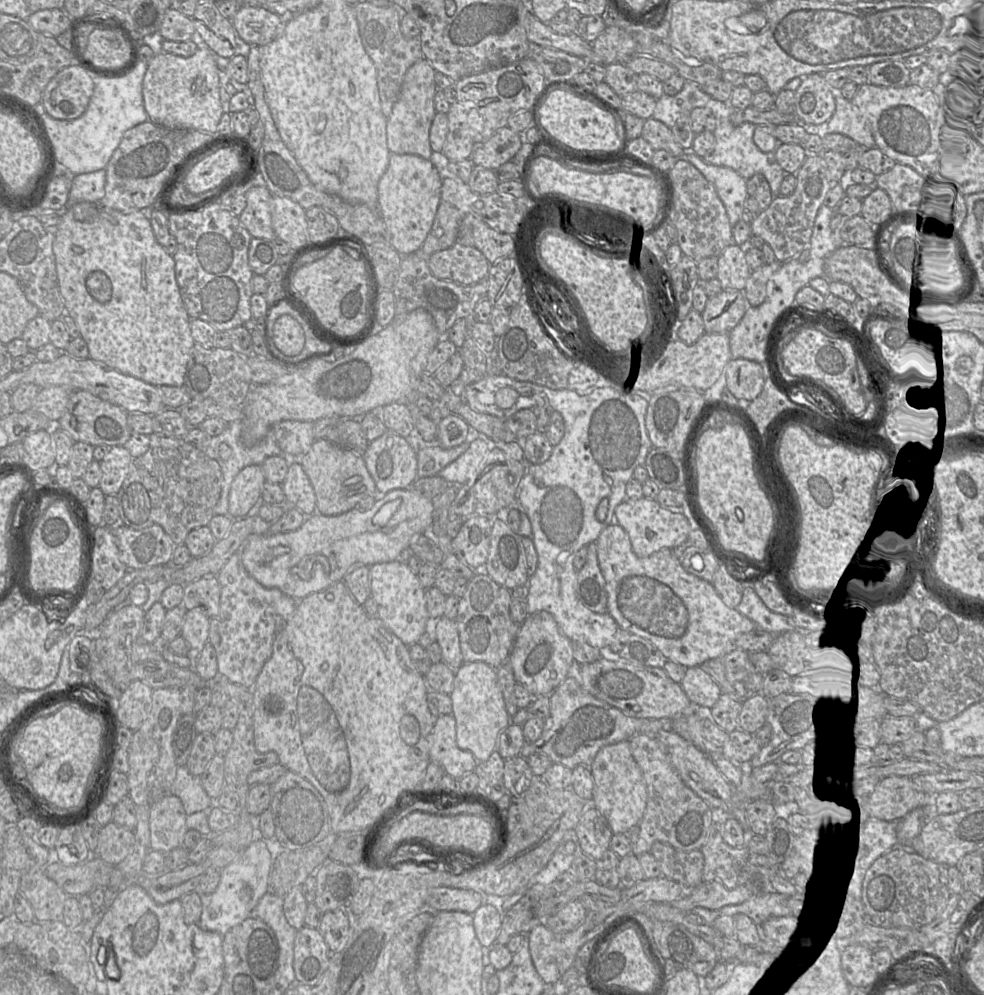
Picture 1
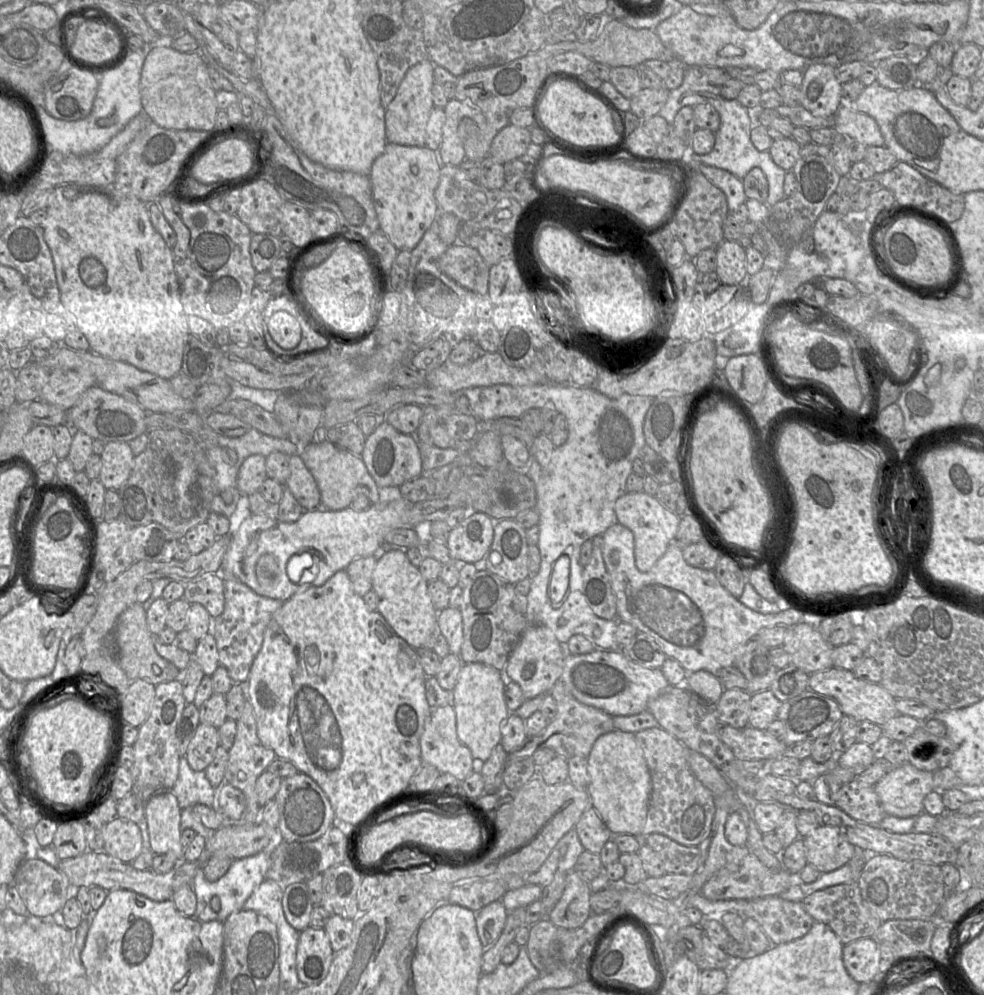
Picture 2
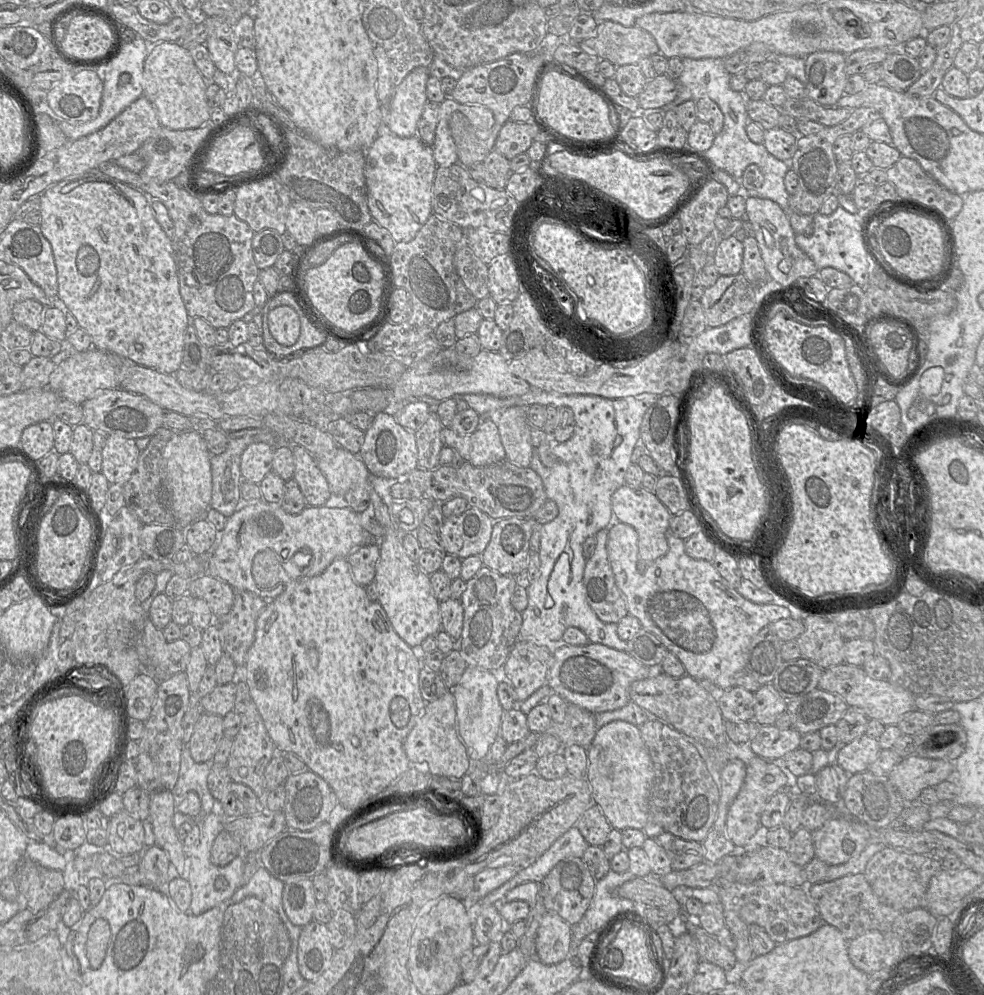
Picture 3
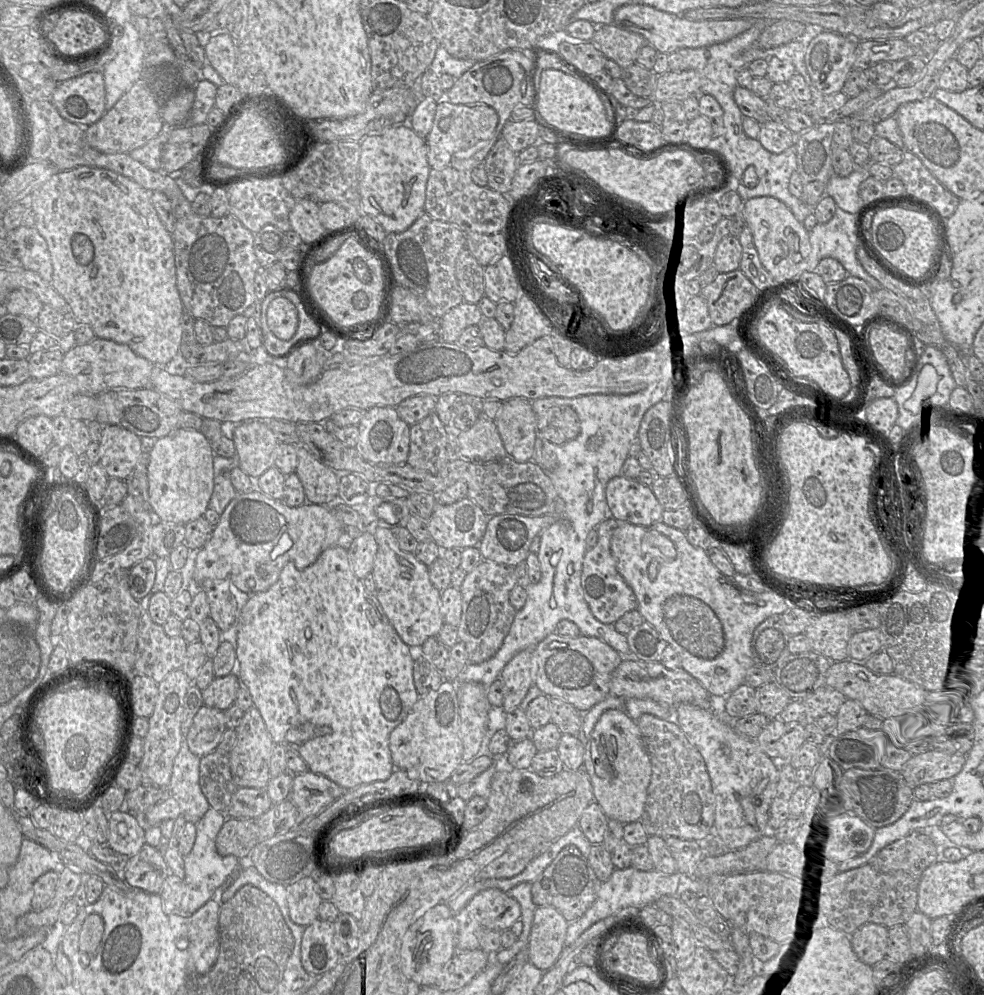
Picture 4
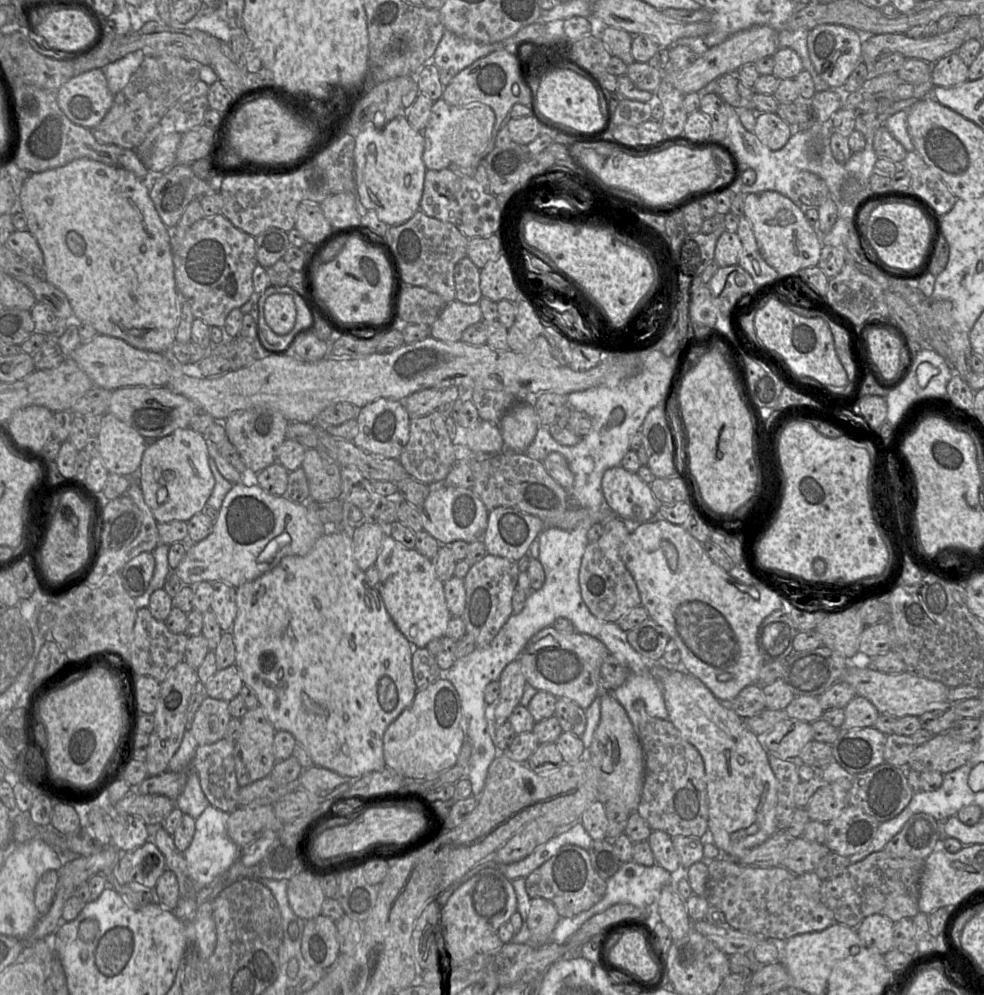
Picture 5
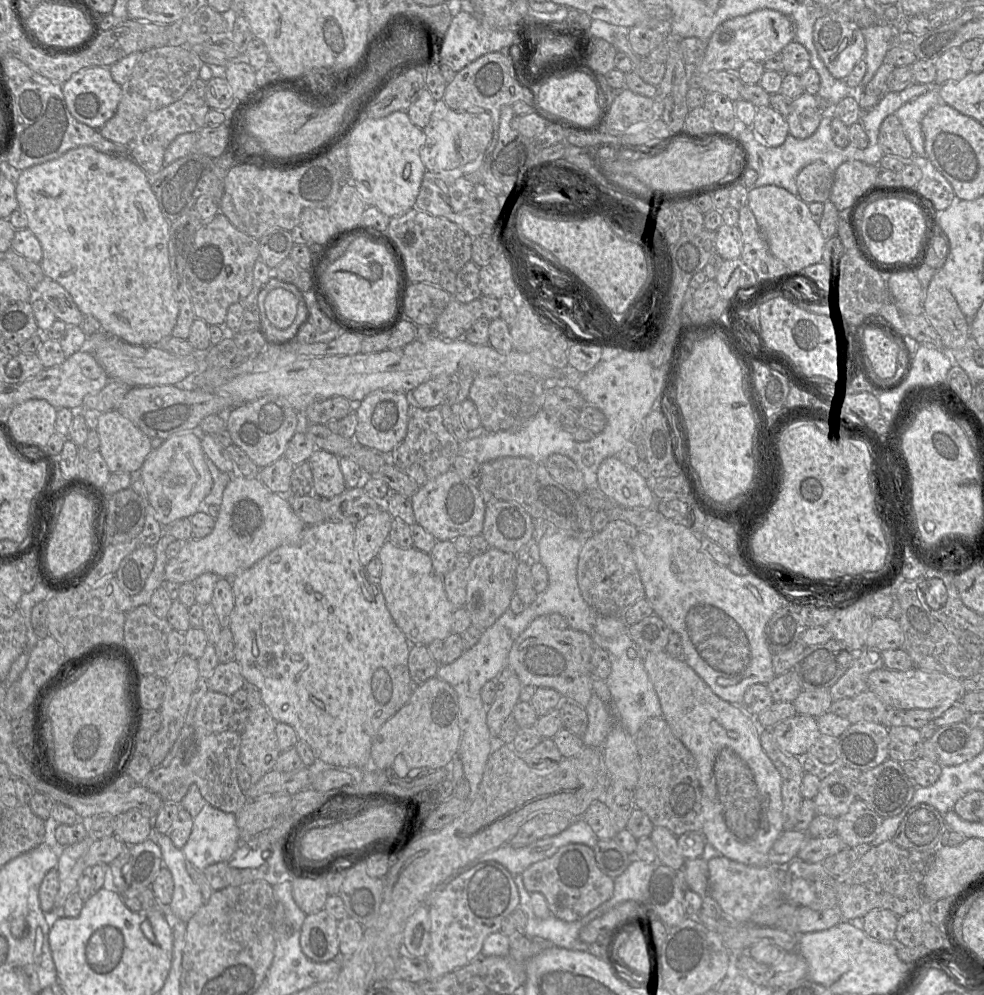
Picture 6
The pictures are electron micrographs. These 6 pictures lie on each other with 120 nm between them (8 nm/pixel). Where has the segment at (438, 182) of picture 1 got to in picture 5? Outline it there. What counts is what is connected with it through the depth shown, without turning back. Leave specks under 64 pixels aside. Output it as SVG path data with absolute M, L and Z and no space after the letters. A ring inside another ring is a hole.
M405 116L391 120L382 130L365 129L355 137L354 163L356 195L365 210L373 210L388 226L397 226L411 219L420 210L425 173L423 161L424 137L416 131Z

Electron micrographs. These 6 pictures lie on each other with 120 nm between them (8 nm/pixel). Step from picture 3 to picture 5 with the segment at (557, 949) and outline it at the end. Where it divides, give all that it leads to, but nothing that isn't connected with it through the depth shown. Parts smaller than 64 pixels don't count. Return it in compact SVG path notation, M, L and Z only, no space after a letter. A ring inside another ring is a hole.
M543 898L531 899L527 919L530 943L534 946L542 946L550 942L551 935L560 918L557 909L549 900Z

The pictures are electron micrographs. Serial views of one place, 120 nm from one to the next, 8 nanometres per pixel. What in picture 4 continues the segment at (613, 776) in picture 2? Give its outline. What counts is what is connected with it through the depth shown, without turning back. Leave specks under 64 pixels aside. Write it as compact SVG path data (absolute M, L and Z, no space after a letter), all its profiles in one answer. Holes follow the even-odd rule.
M608 709L600 716L585 744L583 769L592 784L594 800L608 819L622 824L641 820L651 780L651 762L637 721L624 709Z

